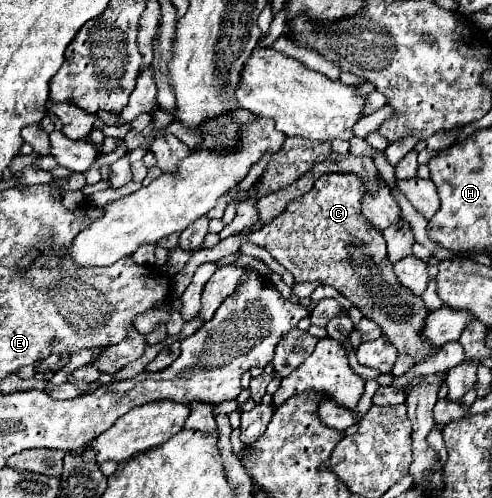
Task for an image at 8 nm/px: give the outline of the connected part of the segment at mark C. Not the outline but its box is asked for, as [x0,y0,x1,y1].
[171,174,437,360]

